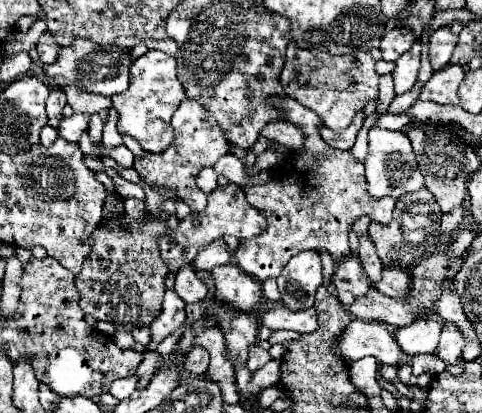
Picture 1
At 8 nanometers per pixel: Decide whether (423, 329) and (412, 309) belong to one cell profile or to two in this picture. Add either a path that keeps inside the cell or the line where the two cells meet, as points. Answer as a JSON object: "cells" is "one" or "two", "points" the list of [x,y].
{"cells":"two","points":[[393,330],[405,326],[410,326],[413,322],[416,322],[418,319],[439,319]]}

